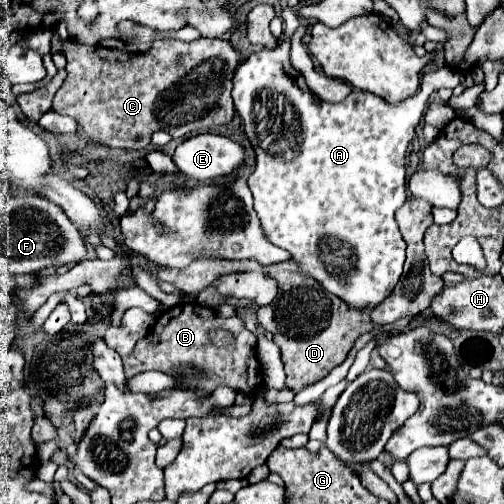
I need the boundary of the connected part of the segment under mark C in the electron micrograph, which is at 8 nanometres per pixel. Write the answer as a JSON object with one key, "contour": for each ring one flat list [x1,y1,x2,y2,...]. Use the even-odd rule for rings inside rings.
{"contour":[[58,34,52,36,52,52,66,54,66,80,60,90,54,94,52,110,64,116,72,116,80,130,96,144,108,148,126,148,126,150,142,150,152,140,152,118,154,132,166,130,172,138,190,136,196,132,206,132,214,124,230,124,234,116,232,104,232,78,240,64,240,50,230,40,206,40,198,38,192,42,180,40,156,40,150,50,132,54,126,50,112,50,104,46,82,46,74,42,62,42]]}

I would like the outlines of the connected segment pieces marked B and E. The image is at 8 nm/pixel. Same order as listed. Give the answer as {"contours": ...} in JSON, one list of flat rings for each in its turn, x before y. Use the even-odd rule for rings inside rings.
{"contours":[[[184,302,184,304,178,304,178,306,162,312,158,316,152,332,142,342,136,344,136,350,132,352,132,356,126,356,122,360,124,360,124,370,126,370,128,378,132,378,134,374,146,372,146,370,160,370,160,372,174,376,174,372,170,372,170,370,178,364,202,368,204,370,202,380,182,380,182,382,186,386,202,388,206,392,214,392,214,388,218,384,226,384,226,386,234,388,236,392,256,394,262,384,262,370,260,370,260,362,256,358,256,334,244,326,242,318,232,316,228,320,220,320,212,308,200,306,196,302],[210,328,232,330,236,334,234,344,230,344,226,348,212,346,208,342]],[[198,134,184,140,172,156,178,172,204,184,218,176,234,174,244,164,244,148,226,136]]]}

